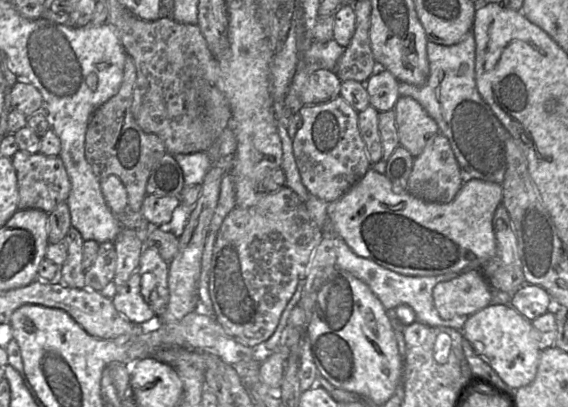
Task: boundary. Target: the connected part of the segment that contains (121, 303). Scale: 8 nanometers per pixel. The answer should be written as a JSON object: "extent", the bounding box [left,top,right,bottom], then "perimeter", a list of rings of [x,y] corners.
{"extent":[108,271,156,324],"perimeter":[[[138,271],[133,273],[126,284],[112,288],[108,295],[116,310],[134,324],[151,321],[156,316],[148,306],[141,294],[141,275]]]}

